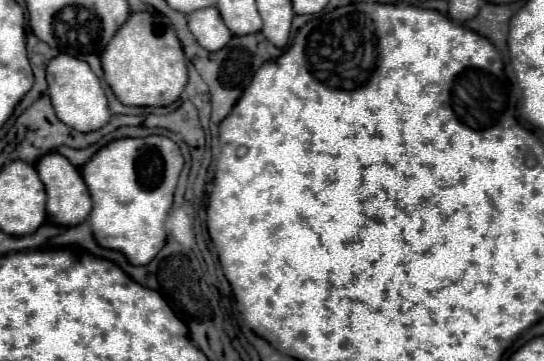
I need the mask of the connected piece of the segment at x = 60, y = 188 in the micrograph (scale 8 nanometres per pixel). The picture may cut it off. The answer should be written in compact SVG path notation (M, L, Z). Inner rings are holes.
M48 153L46 157L42 157L36 163L36 171L38 171L42 183L46 185L46 195L48 195L46 213L48 213L48 219L52 223L64 225L64 227L74 227L74 225L84 223L88 219L88 215L90 215L92 201L90 201L90 193L86 189L86 183L82 181L80 169L74 167L64 155Z

